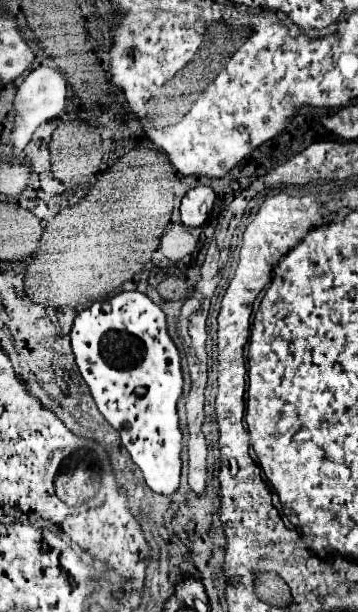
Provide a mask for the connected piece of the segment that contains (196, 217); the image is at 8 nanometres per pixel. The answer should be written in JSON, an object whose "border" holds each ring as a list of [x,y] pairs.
{"border":[[[209,186],[191,188],[181,200],[181,222],[185,226],[203,226],[215,202],[215,192]]]}

